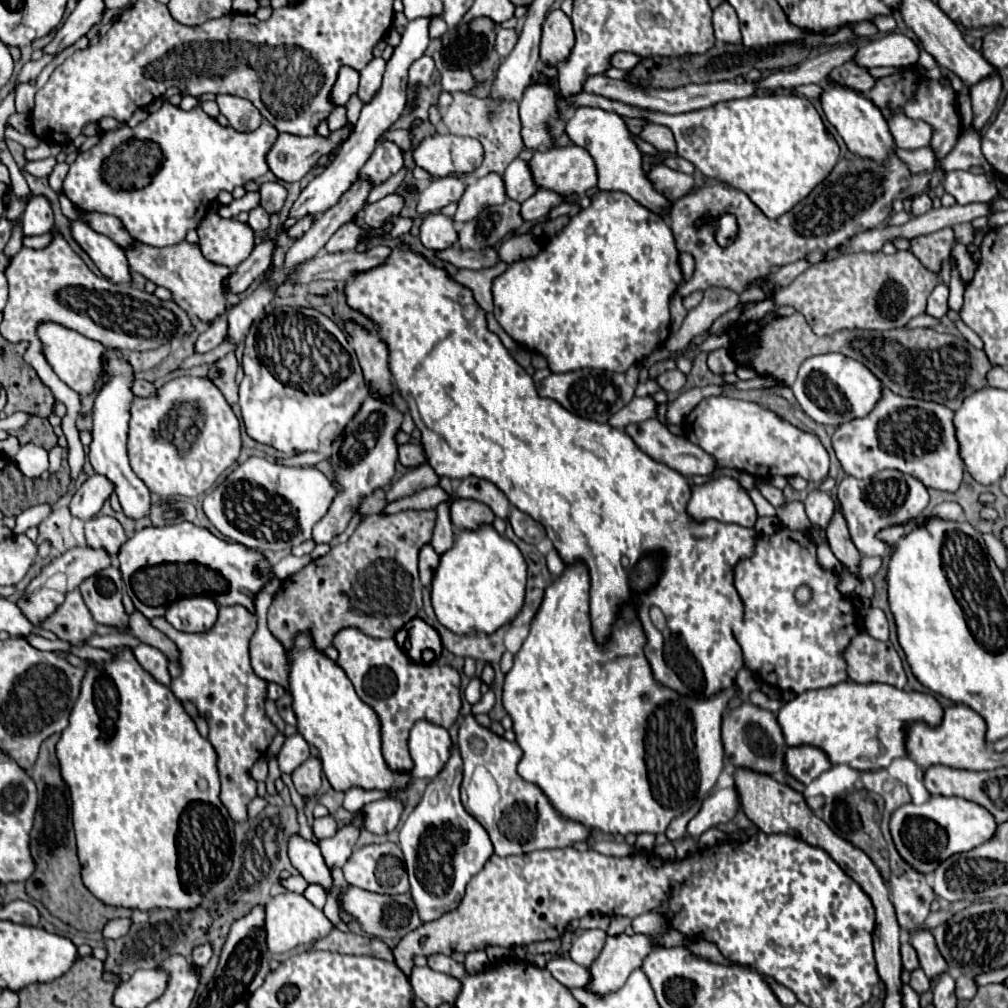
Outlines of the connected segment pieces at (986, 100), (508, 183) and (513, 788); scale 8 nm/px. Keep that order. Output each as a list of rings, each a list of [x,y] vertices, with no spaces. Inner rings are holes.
[[[996,75],[980,81],[978,85],[974,85],[970,89],[970,97],[972,97],[972,111],[974,111],[974,121],[972,121],[972,127],[974,131],[982,131],[982,127],[988,123],[994,107],[996,107],[996,101],[998,101],[998,95],[1000,95],[1000,89],[1002,89],[1002,81]]]
[[[514,159],[514,163],[510,163],[510,167],[506,167],[502,179],[504,179],[508,199],[514,199],[518,203],[526,201],[528,197],[532,197],[538,191],[538,187],[532,181],[528,163],[522,159]]]
[[[466,715],[460,729],[458,729],[458,745],[460,745],[460,751],[462,751],[462,759],[464,759],[464,779],[470,779],[474,769],[478,765],[482,765],[482,767],[486,767],[486,771],[494,777],[494,781],[498,785],[498,791],[500,791],[500,819],[492,827],[486,827],[488,835],[492,835],[490,841],[494,845],[496,855],[506,857],[506,855],[520,855],[520,853],[528,853],[528,851],[536,851],[536,849],[568,847],[576,841],[584,841],[590,835],[590,831],[584,825],[562,819],[554,811],[554,807],[550,805],[546,795],[536,785],[526,783],[516,773],[516,765],[522,757],[522,749],[518,747],[518,743],[510,743],[504,737],[498,737],[490,729],[478,725],[474,715]],[[472,735],[486,741],[486,751],[482,755],[476,755],[476,753],[470,751],[468,739]]]

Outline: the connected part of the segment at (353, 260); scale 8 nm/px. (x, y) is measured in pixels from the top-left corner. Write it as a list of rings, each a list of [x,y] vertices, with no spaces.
[[[386,245],[368,247],[364,253],[344,251],[330,255],[322,249],[316,257],[302,263],[298,271],[290,277],[290,281],[300,281],[300,283],[308,283],[312,279],[346,281],[350,279],[350,275],[356,275],[358,271],[370,271],[370,267],[378,267],[378,263],[384,263],[390,251],[392,249]]]

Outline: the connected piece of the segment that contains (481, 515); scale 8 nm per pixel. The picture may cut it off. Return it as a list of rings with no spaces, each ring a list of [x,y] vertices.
[[[454,497],[450,501],[450,517],[452,517],[452,525],[468,531],[472,531],[474,527],[490,525],[494,521],[494,513],[484,503],[478,503],[474,499],[460,499],[460,497]]]

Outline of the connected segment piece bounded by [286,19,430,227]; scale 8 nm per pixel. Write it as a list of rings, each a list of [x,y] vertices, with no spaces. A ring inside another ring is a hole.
[[[414,19],[412,23],[406,25],[398,47],[394,47],[394,53],[386,63],[386,71],[384,71],[384,77],[382,77],[382,87],[374,93],[374,99],[370,99],[370,103],[364,103],[360,119],[354,125],[354,135],[350,135],[350,139],[346,139],[346,143],[338,151],[338,157],[334,157],[334,161],[322,171],[322,175],[312,179],[308,183],[308,187],[300,193],[298,201],[292,205],[286,227],[292,227],[306,213],[314,213],[314,215],[326,213],[330,207],[334,207],[334,203],[338,203],[338,199],[342,199],[342,195],[350,189],[350,183],[354,183],[354,179],[358,179],[358,173],[364,167],[366,159],[370,159],[376,145],[382,141],[384,133],[396,123],[396,119],[402,115],[402,111],[406,107],[408,67],[410,67],[412,61],[422,57],[426,47],[428,47],[428,21],[430,19]]]

